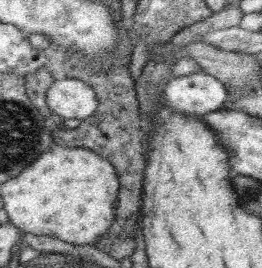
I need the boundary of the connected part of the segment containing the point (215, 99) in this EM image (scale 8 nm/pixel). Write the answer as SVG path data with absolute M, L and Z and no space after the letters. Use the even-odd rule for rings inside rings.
M202 71L171 78L166 84L164 100L170 112L203 116L224 107L228 91L213 76Z

